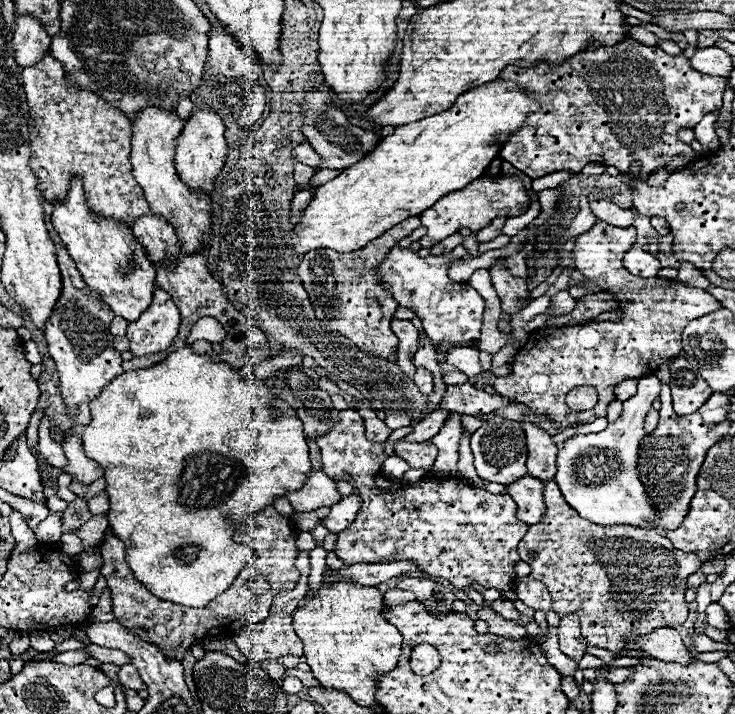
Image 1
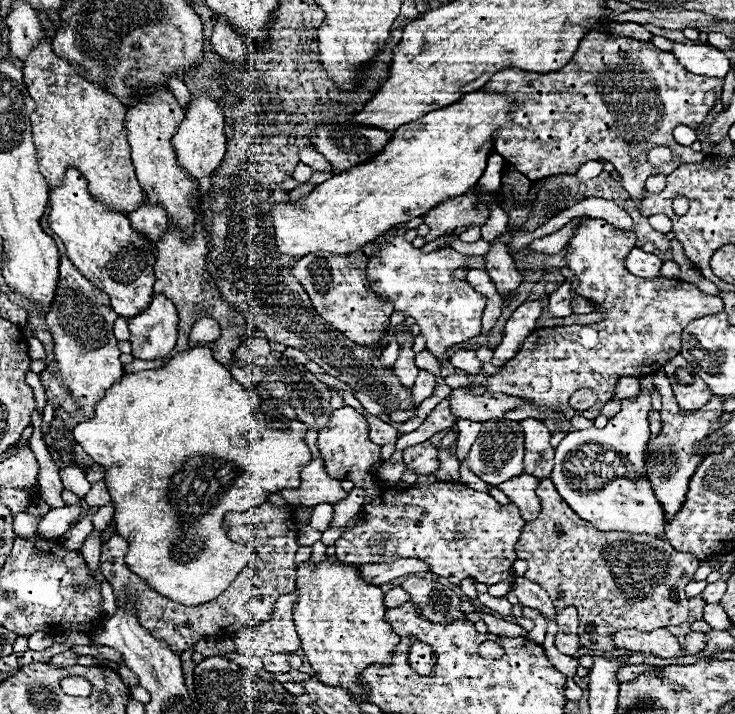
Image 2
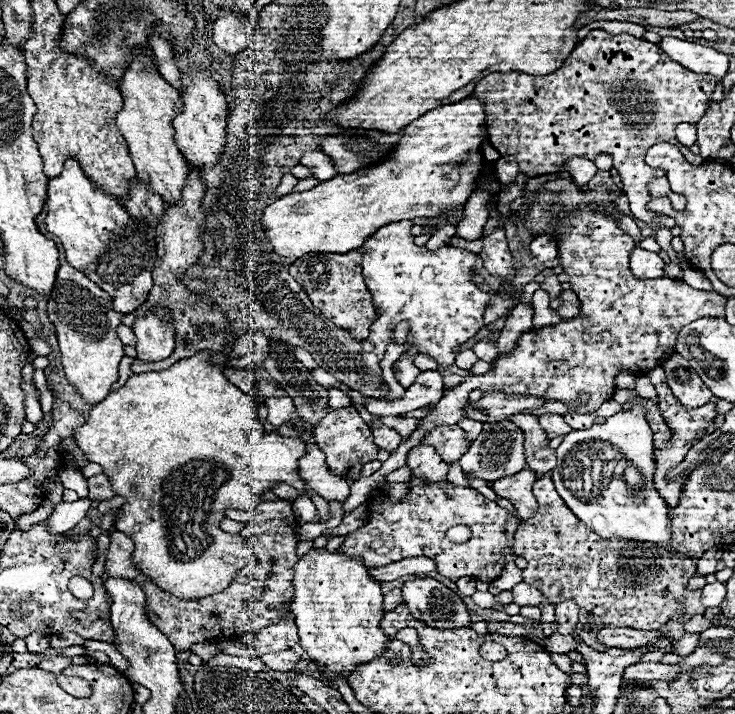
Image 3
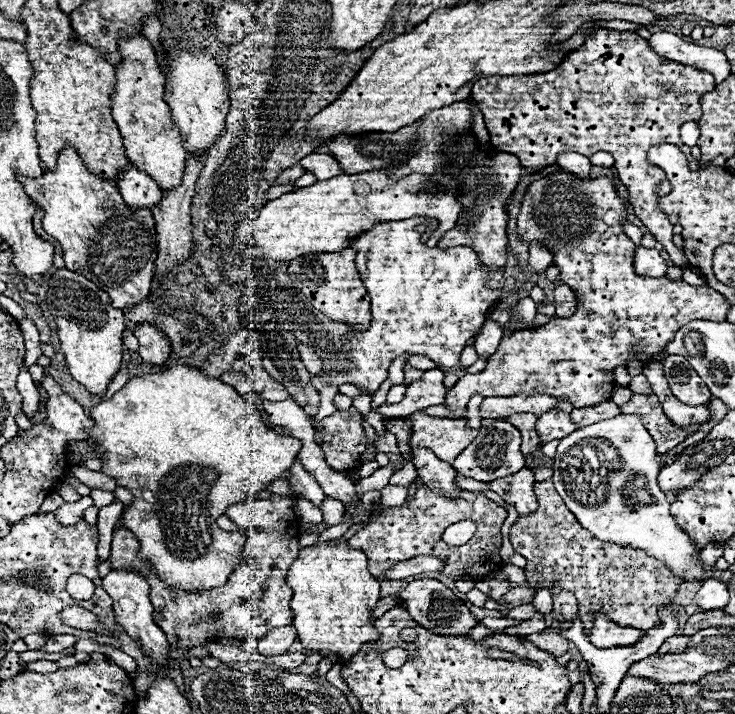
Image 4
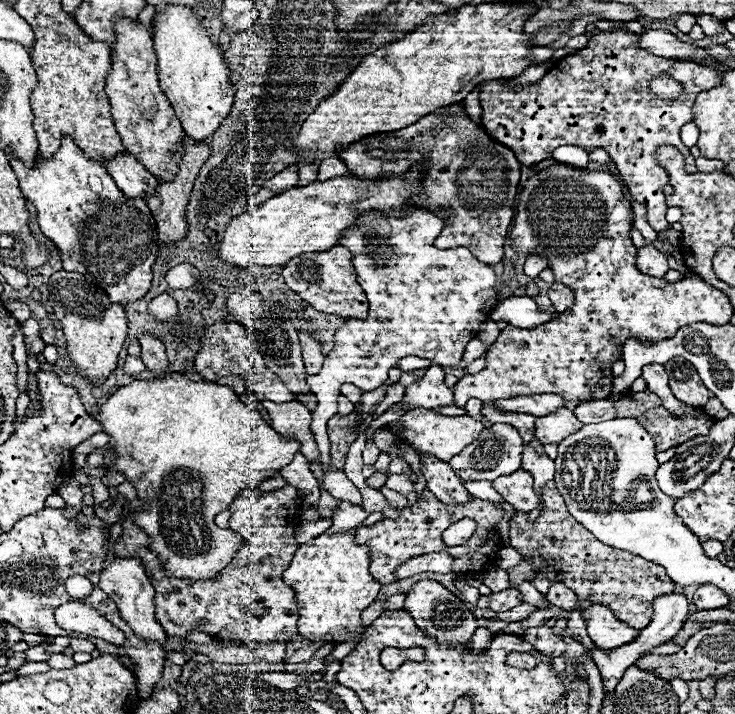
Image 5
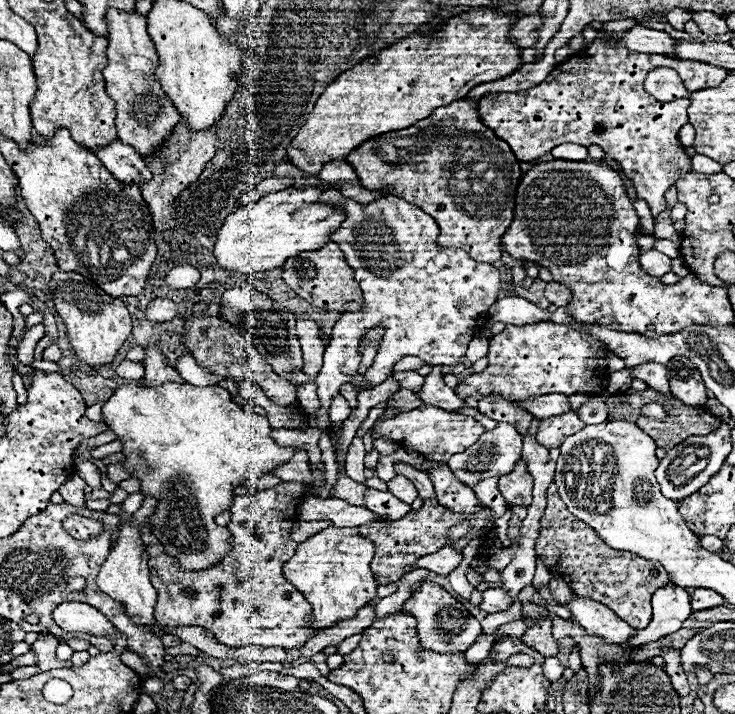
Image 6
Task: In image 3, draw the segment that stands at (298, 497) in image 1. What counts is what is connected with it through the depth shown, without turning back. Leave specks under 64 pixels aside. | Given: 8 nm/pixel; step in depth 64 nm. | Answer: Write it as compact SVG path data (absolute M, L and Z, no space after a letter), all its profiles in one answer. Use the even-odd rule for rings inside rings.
M306 446L306 456L298 462L300 478L306 482L308 490L322 496L326 502L344 502L350 494L350 486L344 478L330 474L324 454L316 446ZM280 484L280 486L276 486L274 490L272 490L278 498L282 498L282 500L288 500L288 502L294 502L300 494L308 494L308 490L304 490L304 492L298 492L296 488L292 488L292 486L288 486L288 484Z

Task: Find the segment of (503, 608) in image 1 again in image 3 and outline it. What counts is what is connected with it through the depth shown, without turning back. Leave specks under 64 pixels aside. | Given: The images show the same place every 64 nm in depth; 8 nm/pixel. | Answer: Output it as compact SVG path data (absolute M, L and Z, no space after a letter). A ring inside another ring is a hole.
M476 590L476 592L472 594L472 600L474 600L474 604L478 604L480 608L496 608L496 610L502 610L502 608L506 606L506 604L494 600L494 596L492 596L490 592L480 592L480 590Z

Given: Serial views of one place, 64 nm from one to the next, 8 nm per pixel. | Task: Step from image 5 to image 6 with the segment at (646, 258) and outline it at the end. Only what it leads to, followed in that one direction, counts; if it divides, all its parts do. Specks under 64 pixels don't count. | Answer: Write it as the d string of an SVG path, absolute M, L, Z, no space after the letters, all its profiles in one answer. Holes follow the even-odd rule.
M656 248L640 252L640 266L650 274L650 276L664 276L670 272L670 258Z

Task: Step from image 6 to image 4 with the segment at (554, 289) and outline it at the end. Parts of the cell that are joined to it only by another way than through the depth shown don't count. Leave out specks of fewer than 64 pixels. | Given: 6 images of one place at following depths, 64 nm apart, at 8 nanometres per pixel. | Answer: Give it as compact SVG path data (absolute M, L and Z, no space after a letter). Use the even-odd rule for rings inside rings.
M566 284L554 290L554 306L556 306L556 316L560 318L568 318L570 314L576 312L576 296Z

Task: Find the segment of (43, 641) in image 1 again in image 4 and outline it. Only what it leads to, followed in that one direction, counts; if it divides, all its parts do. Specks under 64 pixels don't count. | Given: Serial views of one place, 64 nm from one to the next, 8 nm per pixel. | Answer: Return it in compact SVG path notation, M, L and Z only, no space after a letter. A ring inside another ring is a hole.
M28 634L26 638L22 638L28 646L28 650L40 650L46 642L48 642L48 636L46 634Z

